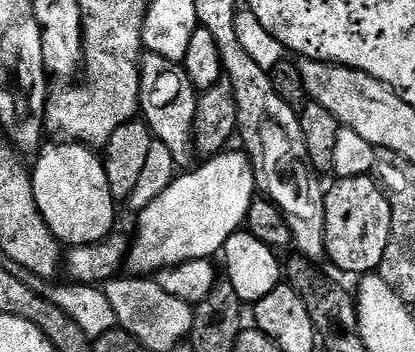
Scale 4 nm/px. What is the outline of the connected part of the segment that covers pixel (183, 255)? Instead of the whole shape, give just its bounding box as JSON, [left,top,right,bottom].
[125,151,257,275]

